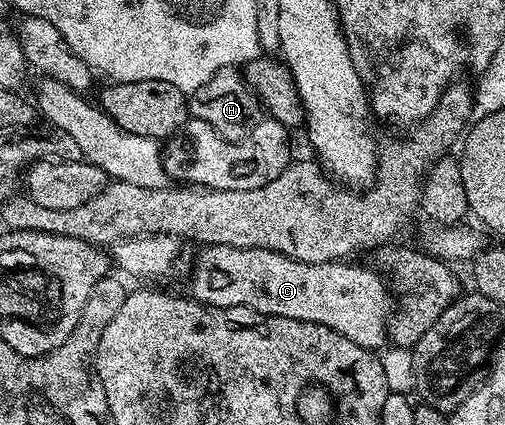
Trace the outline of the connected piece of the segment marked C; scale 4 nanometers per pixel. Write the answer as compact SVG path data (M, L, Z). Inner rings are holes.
M209 244L198 251L199 257L191 268L189 296L200 304L209 308L248 308L266 316L329 326L329 330L337 330L337 334L362 348L379 350L388 343L387 321L393 311L393 292L374 267L351 264L355 262L297 262L273 250L234 248L228 244Z

